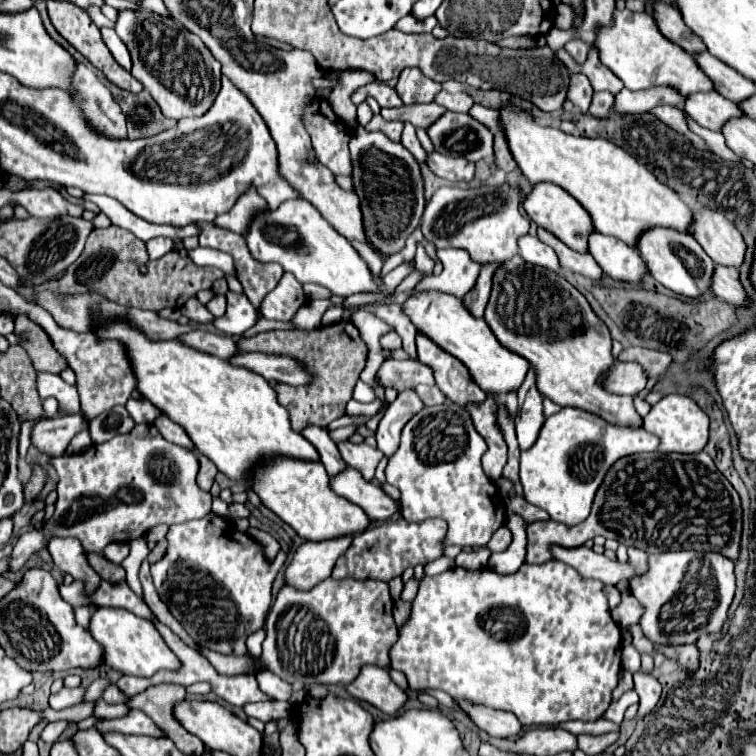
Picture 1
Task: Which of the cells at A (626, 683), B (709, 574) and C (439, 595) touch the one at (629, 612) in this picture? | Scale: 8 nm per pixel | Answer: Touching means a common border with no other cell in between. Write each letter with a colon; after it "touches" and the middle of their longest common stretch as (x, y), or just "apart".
A: apart
B: touches (638, 603)
C: touches (614, 619)

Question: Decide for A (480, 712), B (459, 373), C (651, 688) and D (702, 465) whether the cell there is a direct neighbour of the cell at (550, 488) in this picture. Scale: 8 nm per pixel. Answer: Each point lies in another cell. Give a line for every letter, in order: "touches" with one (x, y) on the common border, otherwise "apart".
A: apart
B: apart
C: apart
D: touches (598, 488)

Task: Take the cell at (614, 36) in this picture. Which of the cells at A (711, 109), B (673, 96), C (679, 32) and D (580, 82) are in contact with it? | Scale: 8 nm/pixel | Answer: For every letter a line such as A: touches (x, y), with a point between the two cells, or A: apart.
A: touches (698, 92)
B: touches (654, 86)
C: touches (670, 39)
D: apart

